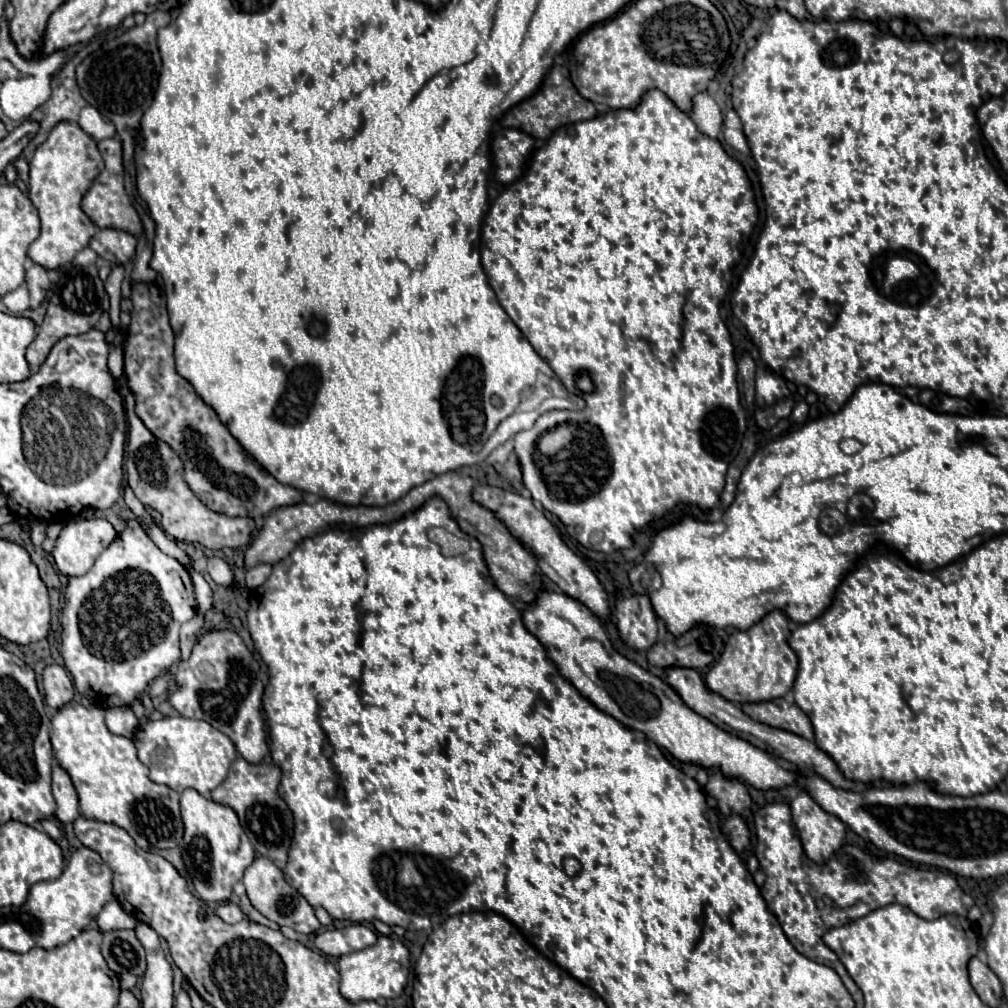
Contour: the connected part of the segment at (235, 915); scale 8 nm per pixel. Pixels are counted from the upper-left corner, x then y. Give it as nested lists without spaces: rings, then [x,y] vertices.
[[[233,902],[215,904],[215,906],[213,906],[213,914],[219,916],[219,918],[221,918],[223,922],[227,922],[227,924],[237,924],[239,920],[245,920],[241,908],[239,908],[237,904],[233,904]]]

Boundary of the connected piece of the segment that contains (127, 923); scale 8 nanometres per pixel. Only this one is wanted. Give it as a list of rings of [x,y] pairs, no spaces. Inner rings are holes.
[[[117,900],[105,904],[105,908],[99,912],[97,916],[97,924],[101,928],[101,932],[109,932],[109,930],[127,930],[127,928],[135,928],[137,920],[133,916],[129,916],[121,904]]]

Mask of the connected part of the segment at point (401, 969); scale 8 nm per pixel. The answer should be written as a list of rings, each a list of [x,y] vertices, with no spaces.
[[[379,936],[377,944],[359,952],[351,952],[339,958],[341,974],[341,994],[345,1000],[357,1004],[361,1000],[377,998],[397,998],[405,990],[409,974],[409,952],[401,942],[395,942],[389,936]]]

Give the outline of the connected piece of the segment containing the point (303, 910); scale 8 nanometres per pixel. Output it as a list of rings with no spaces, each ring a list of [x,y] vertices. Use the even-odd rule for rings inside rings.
[[[255,858],[255,862],[245,870],[245,876],[243,876],[243,884],[247,888],[247,896],[251,900],[251,904],[265,916],[269,918],[271,922],[279,924],[281,928],[287,926],[287,928],[293,928],[295,932],[299,934],[315,934],[321,924],[317,922],[315,918],[315,912],[313,908],[309,906],[309,902],[297,892],[293,890],[285,878],[283,878],[283,872],[267,858]]]

